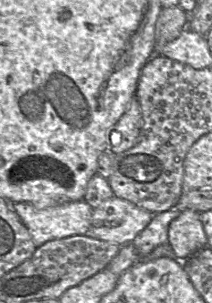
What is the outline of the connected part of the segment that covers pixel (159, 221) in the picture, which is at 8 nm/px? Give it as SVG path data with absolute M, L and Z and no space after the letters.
M173 207L168 211L153 215L151 222L132 242L140 258L148 255L156 247L168 243L169 226L180 212L176 207Z

